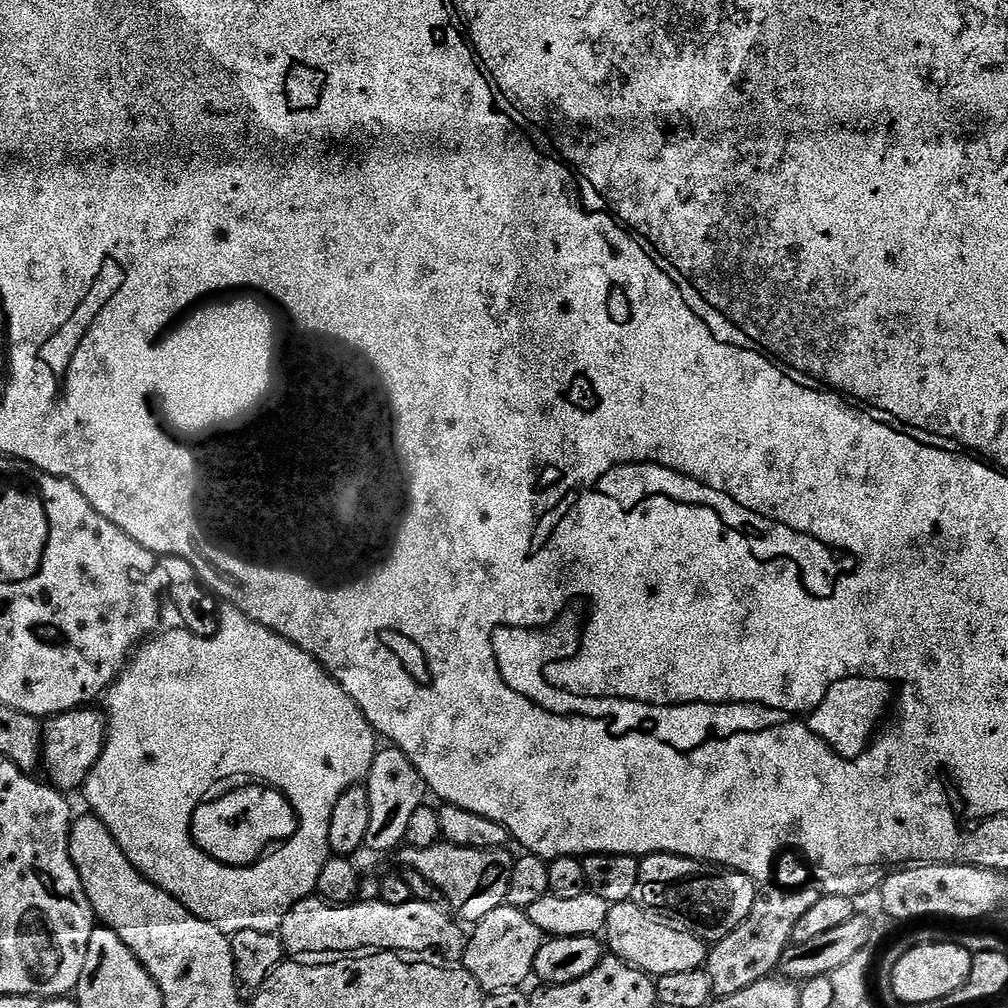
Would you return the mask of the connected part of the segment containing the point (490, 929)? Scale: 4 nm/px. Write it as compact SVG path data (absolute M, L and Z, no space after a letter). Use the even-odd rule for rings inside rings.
M523 908L490 910L472 929L466 940L463 967L473 976L485 993L506 992L519 989L533 975L534 958L546 937L534 922L530 922Z

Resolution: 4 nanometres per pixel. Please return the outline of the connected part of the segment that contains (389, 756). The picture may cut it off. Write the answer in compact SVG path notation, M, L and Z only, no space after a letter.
M384 746L377 751L370 766L366 787L370 798L370 826L366 830L364 848L372 852L395 853L404 844L406 825L410 823L414 810L425 807L426 785L422 774L418 774L401 748Z

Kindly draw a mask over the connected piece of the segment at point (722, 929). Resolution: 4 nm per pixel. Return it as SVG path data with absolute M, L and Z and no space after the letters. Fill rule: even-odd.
M657 854L645 856L640 860L638 886L635 903L645 908L649 914L666 924L673 924L686 934L694 934L705 942L715 942L726 938L750 914L758 895L757 881L732 868L721 868L715 864L705 864L703 860L688 860L684 856L666 856Z

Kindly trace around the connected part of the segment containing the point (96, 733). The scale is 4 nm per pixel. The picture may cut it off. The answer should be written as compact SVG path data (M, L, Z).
M85 706L75 708L69 712L62 712L53 716L43 725L42 728L42 768L48 771L47 779L52 787L60 789L65 794L72 794L72 791L83 789L84 783L88 780L90 770L98 762L98 758L104 749L104 742L108 734L108 722L103 711L95 712L95 707Z

